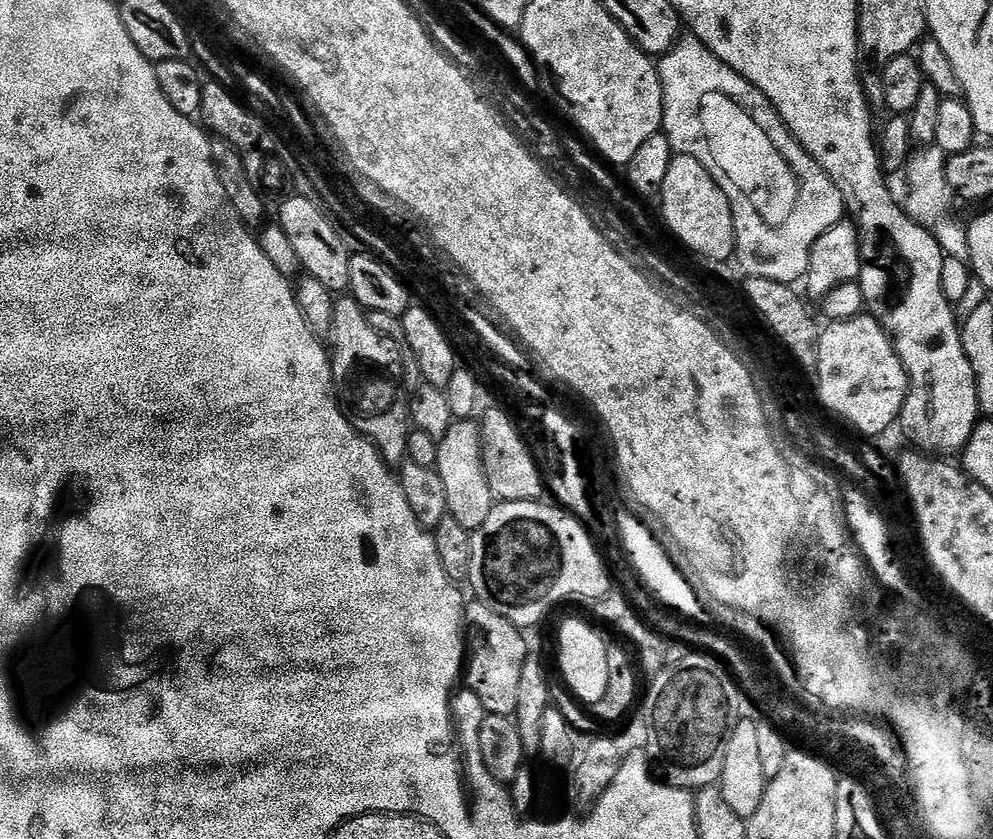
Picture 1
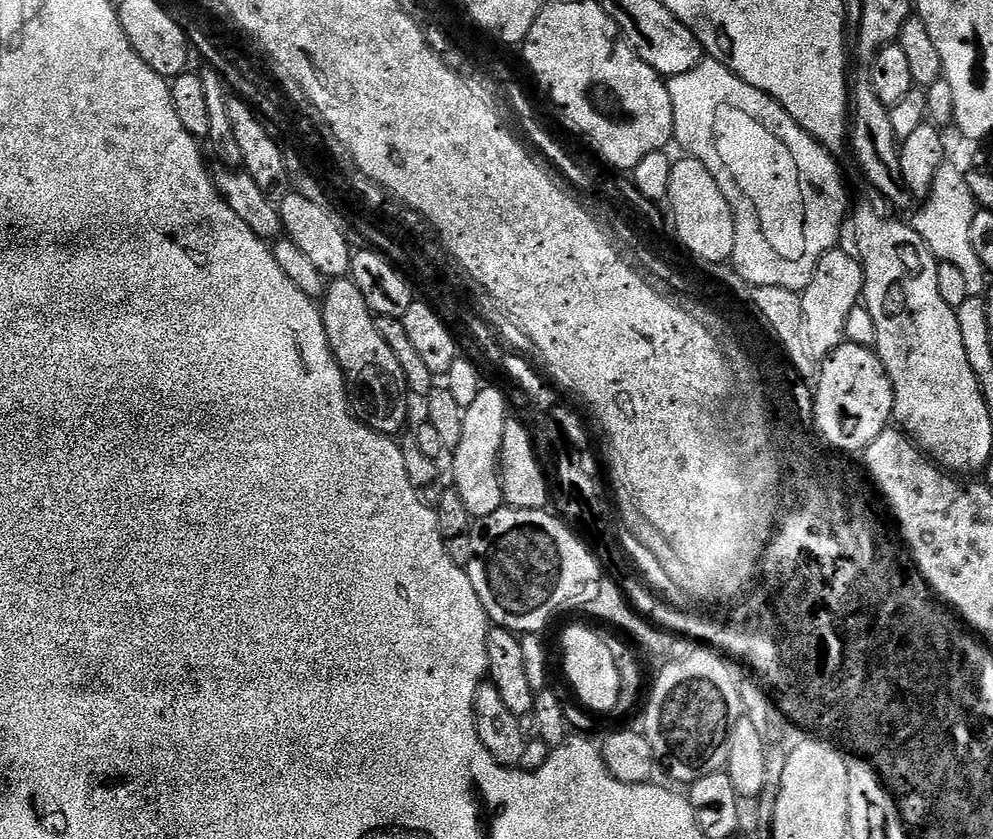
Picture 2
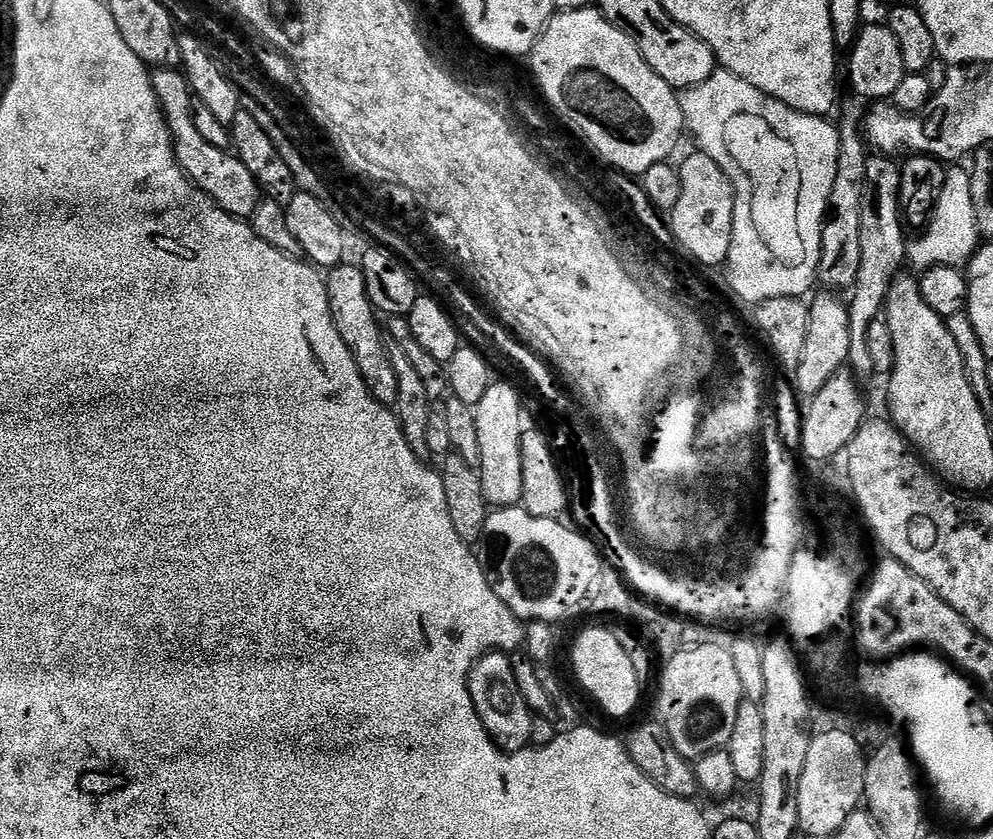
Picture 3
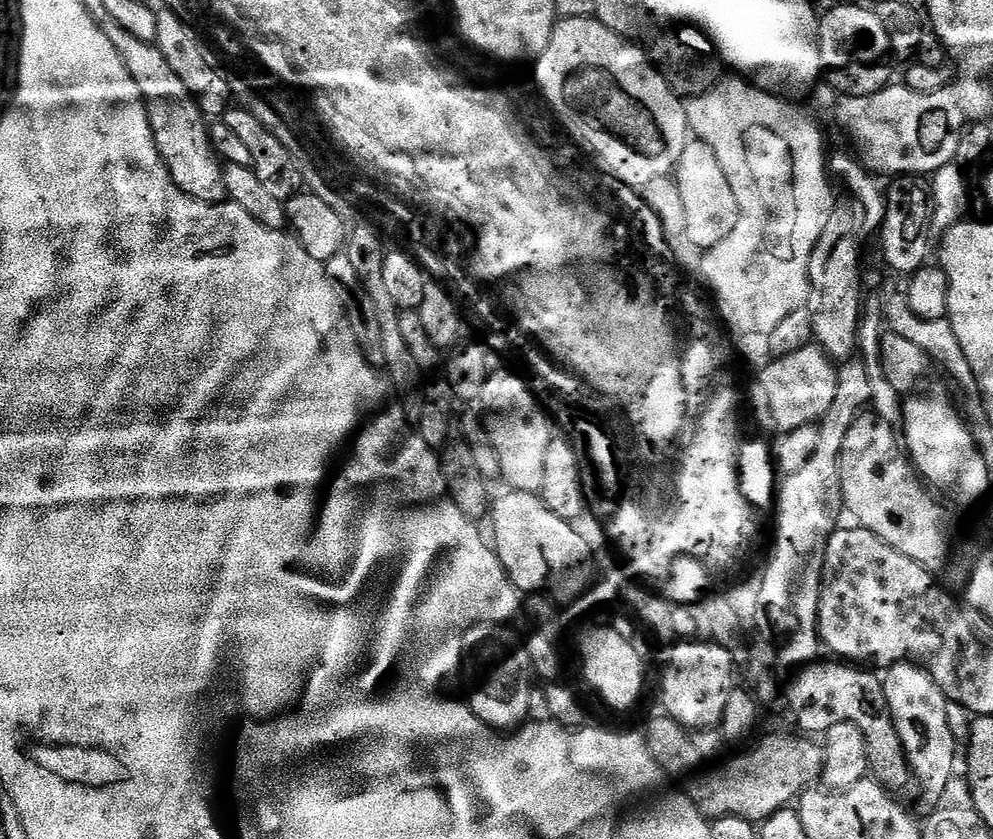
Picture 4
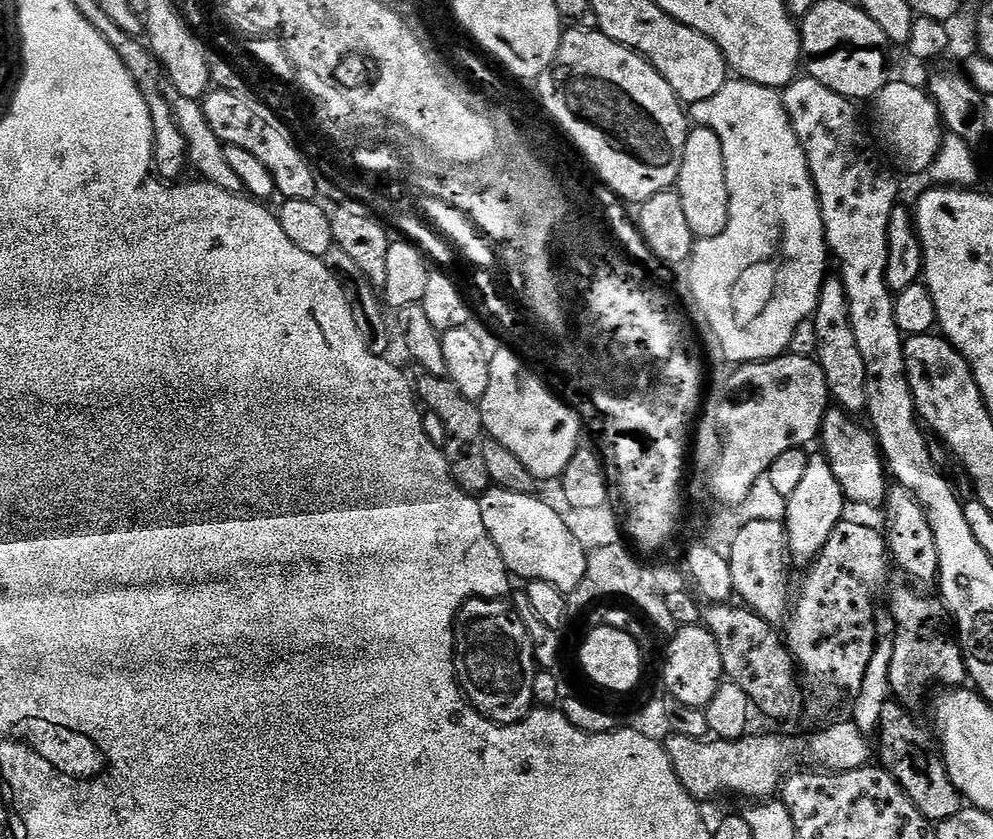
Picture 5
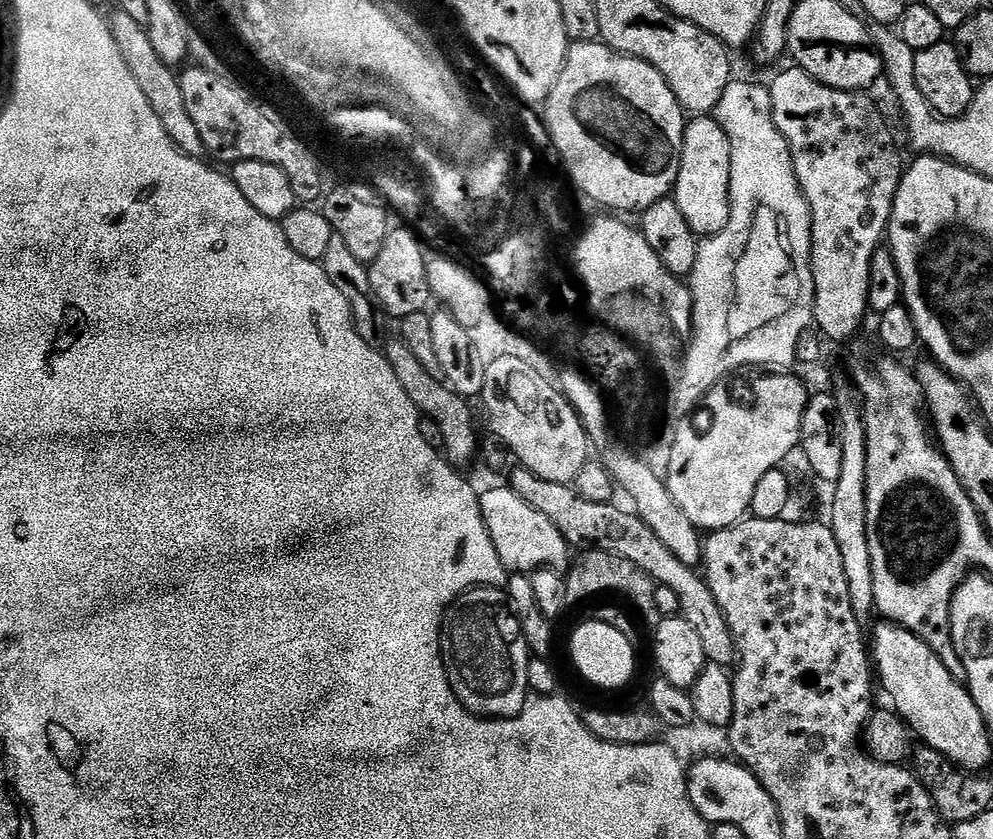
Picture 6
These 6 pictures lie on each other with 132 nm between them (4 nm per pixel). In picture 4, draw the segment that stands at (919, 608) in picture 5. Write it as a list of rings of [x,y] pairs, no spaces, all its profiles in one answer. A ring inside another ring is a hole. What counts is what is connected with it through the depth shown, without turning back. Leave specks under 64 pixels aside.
[[[915,662],[893,664],[883,673],[884,693],[890,706],[890,714],[894,726],[898,730],[898,738],[904,747],[904,755],[912,768],[915,783],[920,784],[920,804],[927,810],[932,810],[941,803],[940,800],[948,792],[948,783],[952,780],[952,771],[956,768],[956,736],[952,733],[952,720],[948,717],[950,702],[942,694],[942,690],[934,682],[934,678],[925,668]]]

